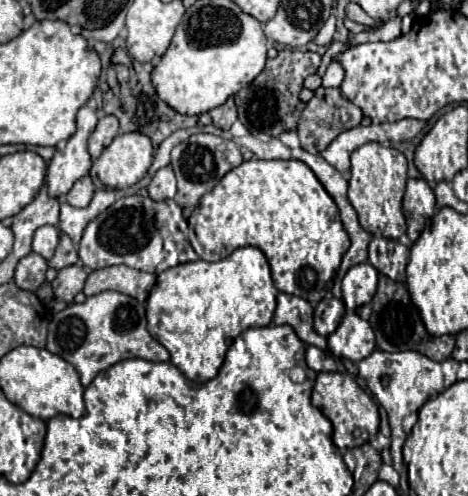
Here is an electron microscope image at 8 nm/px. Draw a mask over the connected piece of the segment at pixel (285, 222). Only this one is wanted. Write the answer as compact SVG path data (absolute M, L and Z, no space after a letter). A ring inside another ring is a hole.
M249 159L239 167L231 169L213 191L203 195L201 203L188 218L189 243L205 261L219 261L231 255L235 249L253 245L259 247L269 265L271 277L279 291L307 299L311 305L317 305L323 295L331 289L335 271L341 265L343 253L349 249L349 235L339 221L339 209L329 197L325 187L319 183L315 173L303 161L261 161Z

